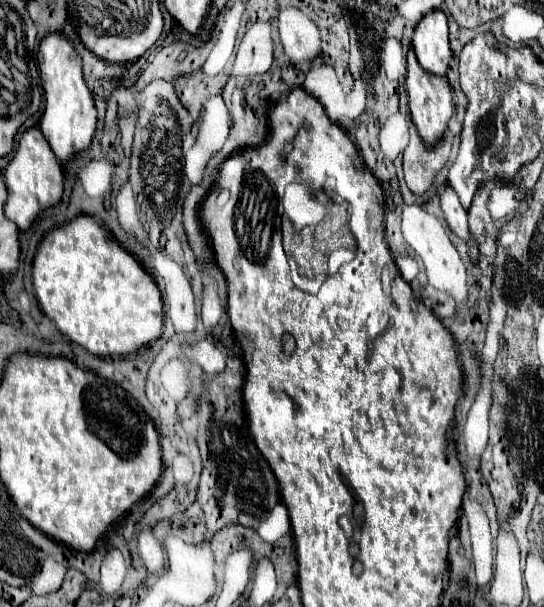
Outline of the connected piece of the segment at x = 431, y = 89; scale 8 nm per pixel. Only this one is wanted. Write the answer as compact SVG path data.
M410 47L408 51L408 75L406 75L406 93L408 93L408 107L410 107L410 115L412 121L420 133L420 137L424 137L426 145L434 145L446 131L448 119L454 115L454 99L452 99L452 89L448 85L446 77L438 77L432 75L428 71L422 69L422 65L416 59L414 49Z

